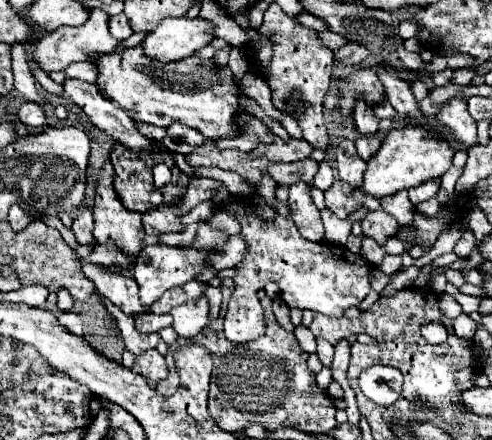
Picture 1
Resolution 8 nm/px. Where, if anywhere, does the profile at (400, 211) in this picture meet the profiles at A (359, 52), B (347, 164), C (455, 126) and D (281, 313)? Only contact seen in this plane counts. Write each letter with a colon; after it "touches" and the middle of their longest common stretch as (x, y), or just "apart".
A: apart
B: apart
C: apart
D: apart

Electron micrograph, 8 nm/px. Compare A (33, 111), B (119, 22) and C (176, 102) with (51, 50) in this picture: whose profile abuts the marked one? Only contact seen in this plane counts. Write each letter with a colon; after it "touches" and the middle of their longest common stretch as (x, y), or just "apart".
A: apart
B: touches (109, 31)
C: touches (101, 54)

